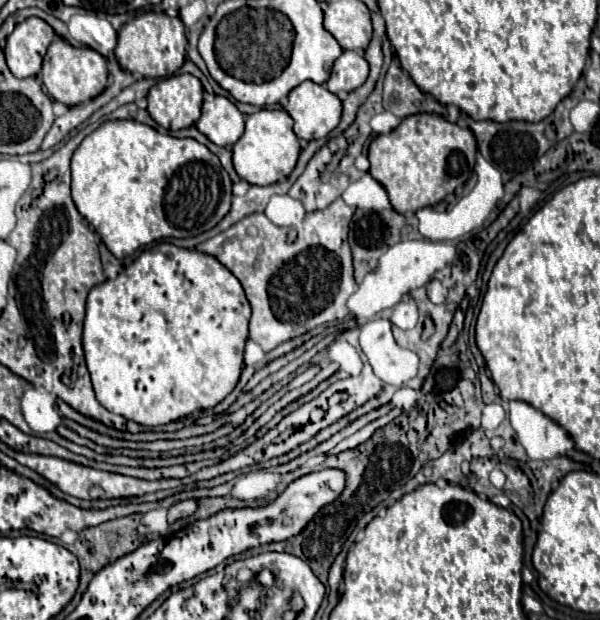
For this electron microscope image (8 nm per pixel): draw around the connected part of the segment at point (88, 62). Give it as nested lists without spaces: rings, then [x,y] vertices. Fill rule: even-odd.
[[[56,36],[56,40],[50,44],[50,48],[44,56],[42,80],[44,80],[48,94],[56,102],[62,102],[66,106],[74,106],[84,100],[96,98],[104,90],[106,80],[108,80],[106,60],[98,52],[92,52],[92,48],[84,48],[84,46],[76,48],[70,42],[66,42],[64,38]]]

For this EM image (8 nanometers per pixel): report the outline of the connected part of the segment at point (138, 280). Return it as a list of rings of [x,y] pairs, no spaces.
[[[160,242],[154,248],[144,250],[128,268],[126,274],[124,270],[114,278],[106,280],[98,286],[94,286],[88,294],[86,300],[86,318],[84,318],[84,334],[82,334],[82,346],[84,346],[84,356],[86,356],[86,366],[92,376],[92,386],[96,392],[96,400],[110,412],[124,416],[126,420],[134,420],[142,426],[160,426],[174,422],[182,416],[188,416],[196,410],[206,410],[214,408],[218,402],[222,402],[238,384],[240,370],[244,364],[244,344],[248,338],[248,322],[250,322],[250,304],[244,296],[244,290],[238,282],[238,278],[222,266],[214,256],[196,252],[196,250],[186,250],[178,248],[168,242]]]

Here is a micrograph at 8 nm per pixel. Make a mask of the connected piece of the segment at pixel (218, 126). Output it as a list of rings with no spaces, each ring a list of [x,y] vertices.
[[[216,96],[210,102],[204,102],[202,116],[196,122],[196,128],[212,140],[216,146],[232,146],[244,132],[244,114],[236,104],[224,96]]]

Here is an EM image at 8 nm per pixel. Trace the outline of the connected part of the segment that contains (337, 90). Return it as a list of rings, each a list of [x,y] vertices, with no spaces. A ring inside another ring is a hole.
[[[346,50],[340,54],[340,58],[334,62],[332,76],[326,82],[328,90],[332,94],[344,94],[360,88],[364,80],[368,78],[368,62],[362,54]]]

